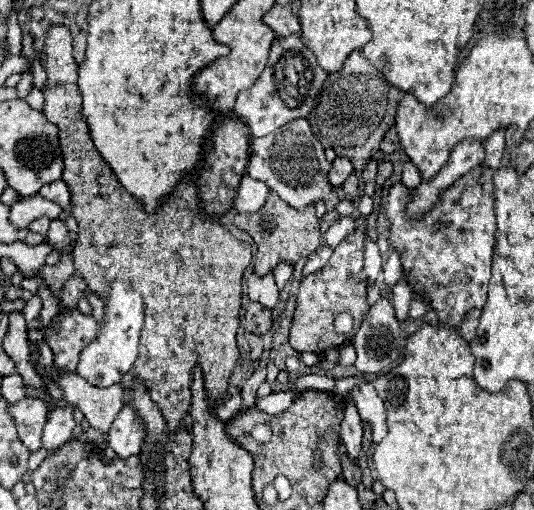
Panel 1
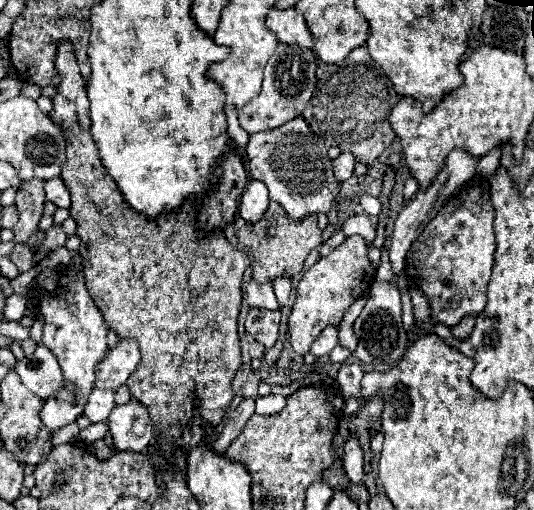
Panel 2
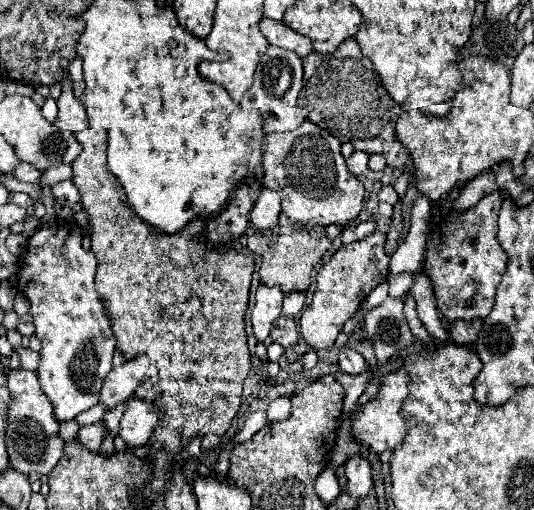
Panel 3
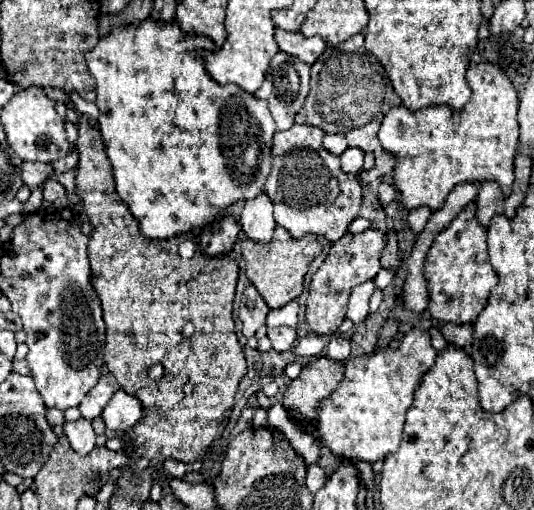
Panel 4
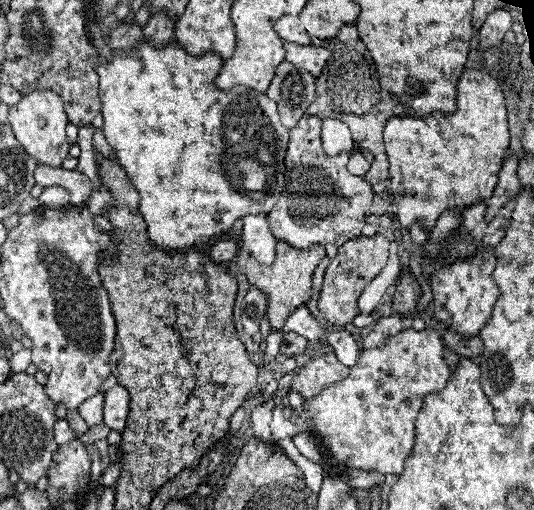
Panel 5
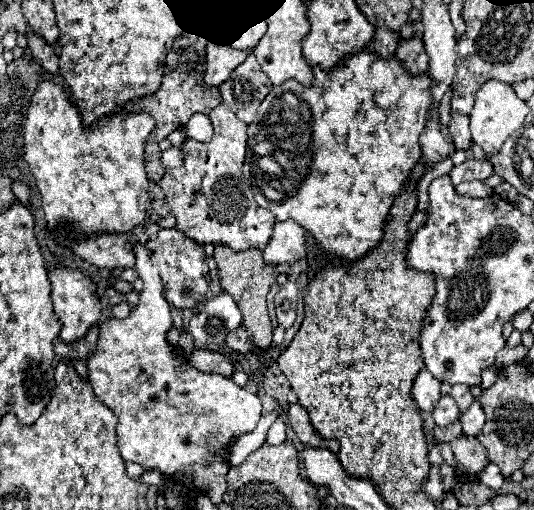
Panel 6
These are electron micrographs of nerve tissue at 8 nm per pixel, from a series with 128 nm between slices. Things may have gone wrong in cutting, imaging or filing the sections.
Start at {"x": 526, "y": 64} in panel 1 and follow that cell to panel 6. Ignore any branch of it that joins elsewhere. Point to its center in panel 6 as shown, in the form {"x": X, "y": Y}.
{"x": 93, "y": 178}

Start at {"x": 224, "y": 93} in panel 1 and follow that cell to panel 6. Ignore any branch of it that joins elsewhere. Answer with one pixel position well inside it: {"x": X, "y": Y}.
{"x": 278, "y": 53}

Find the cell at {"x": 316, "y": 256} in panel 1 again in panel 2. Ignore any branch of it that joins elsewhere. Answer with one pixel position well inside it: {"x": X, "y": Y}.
{"x": 338, "y": 237}

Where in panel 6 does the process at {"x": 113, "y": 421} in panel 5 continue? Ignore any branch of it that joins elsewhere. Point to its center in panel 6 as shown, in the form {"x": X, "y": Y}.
{"x": 426, "y": 391}

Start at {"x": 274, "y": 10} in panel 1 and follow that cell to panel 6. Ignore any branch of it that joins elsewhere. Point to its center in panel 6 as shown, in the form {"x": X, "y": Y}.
{"x": 222, "y": 61}

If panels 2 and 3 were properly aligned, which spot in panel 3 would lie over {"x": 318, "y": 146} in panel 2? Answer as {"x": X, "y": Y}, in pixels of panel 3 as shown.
{"x": 327, "y": 146}

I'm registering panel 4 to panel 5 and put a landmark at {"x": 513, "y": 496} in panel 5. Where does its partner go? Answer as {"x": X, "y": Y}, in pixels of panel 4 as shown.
{"x": 508, "y": 491}

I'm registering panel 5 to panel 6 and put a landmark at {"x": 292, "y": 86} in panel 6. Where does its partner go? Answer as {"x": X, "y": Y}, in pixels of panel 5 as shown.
{"x": 246, "y": 91}

